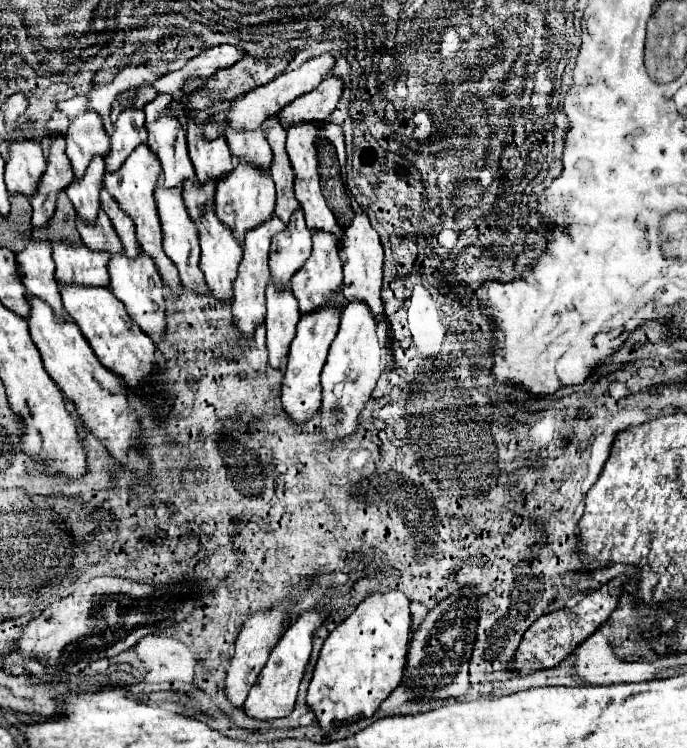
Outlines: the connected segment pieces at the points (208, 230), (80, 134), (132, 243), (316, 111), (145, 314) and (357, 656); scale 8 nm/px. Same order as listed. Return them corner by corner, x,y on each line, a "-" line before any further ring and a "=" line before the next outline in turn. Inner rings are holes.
188,182
182,190
182,198
186,202
186,210
190,214
190,218
196,224
198,230
198,240
200,240
200,248
202,248
202,256
200,256
200,270
206,276
206,284
212,292
212,296
220,302
232,302
234,298
234,280
238,276
238,266
242,260
242,248
238,244
238,240
234,238
234,234
216,218
214,214
214,204
212,204
212,184
198,184
198,182
=
86,96
64,100
58,108
70,116
66,132
66,154
72,162
76,178
82,178
94,156
110,154
110,140
102,128
102,118
88,106
=
102,190
102,210
108,214
108,218
112,220
112,226
116,230
116,234
120,236
124,250
130,258
138,256
138,242
136,242
136,232
134,232
134,222
130,216
126,216
118,202
114,202
114,198
110,198
110,194
106,194
106,190
=
326,76
318,88
296,98
290,106
284,106
278,112
278,122
288,130
290,126
304,122
324,122
336,108
342,94
342,82
334,76
=
140,252
136,260
130,260
128,256
114,254
108,266
110,272
110,290
112,294
124,304
128,316
140,326
144,334
148,334
156,344
162,342
162,336
166,332
166,306
164,306
164,284
162,278
154,266
154,262
-
150,280
154,282
154,288
150,288
=
394,590
394,592
384,592
384,594
380,592
370,594
354,610
354,614
346,618
346,622
342,622
338,628
330,632
330,636
324,640
324,646
320,650
314,676
308,688
308,696
306,696
306,704
316,714
318,726
324,732
334,730
336,722
344,724
356,716
370,718
380,708
382,700
386,700
390,692
402,682
402,672
404,672
406,654
408,654
408,640
412,634
410,624
412,624
410,602
400,590

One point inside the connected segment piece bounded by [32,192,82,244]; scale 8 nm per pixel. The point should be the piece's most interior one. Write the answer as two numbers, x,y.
62,228

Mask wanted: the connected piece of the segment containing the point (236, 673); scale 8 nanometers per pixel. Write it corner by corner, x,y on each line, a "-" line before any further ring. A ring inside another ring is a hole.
286,600
282,602
280,606
276,606
274,610
268,610
268,612
258,612
254,616
250,616
246,620
246,624
242,626
242,632
236,640
236,652
230,660
230,668
228,668
228,676
226,676
226,684
224,684
224,690
226,690
226,698
230,700
230,704
234,708
242,708
244,706
244,700
250,692
250,688
254,686
262,666
266,664
268,656
270,656
270,650
278,644
280,636
282,636
282,628
284,628
284,616
288,614
288,606
292,602

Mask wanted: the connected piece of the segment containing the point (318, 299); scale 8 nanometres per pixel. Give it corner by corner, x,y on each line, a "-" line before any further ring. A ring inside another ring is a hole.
312,232
312,240
314,240
312,256
294,274
294,278
290,282
290,288
292,288
298,304
300,304
302,314
310,314
314,310
332,306
334,304
334,294
338,294
342,290
342,262
338,258
336,238
332,234
326,234
326,232

